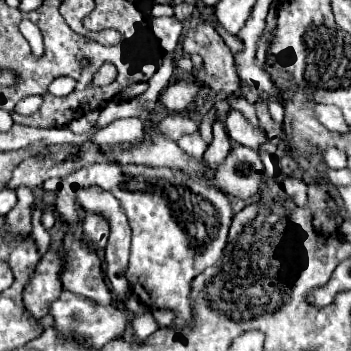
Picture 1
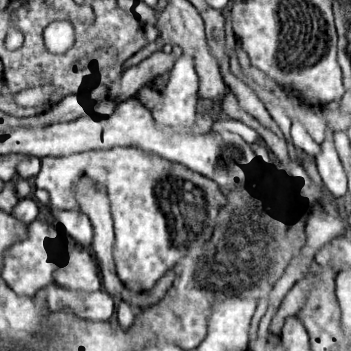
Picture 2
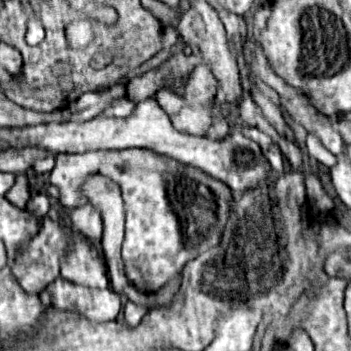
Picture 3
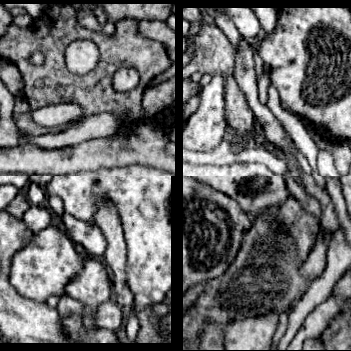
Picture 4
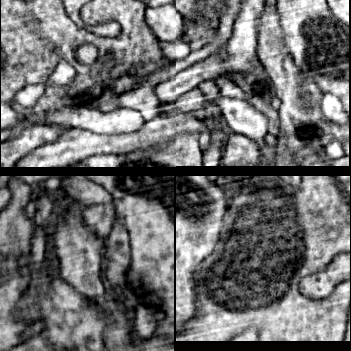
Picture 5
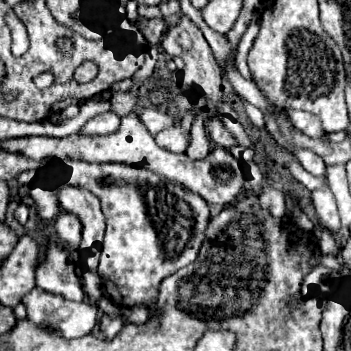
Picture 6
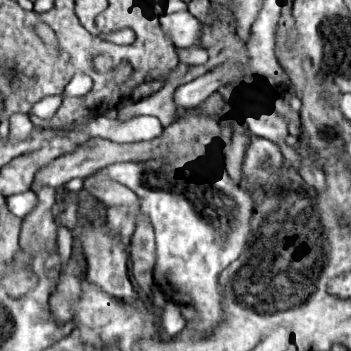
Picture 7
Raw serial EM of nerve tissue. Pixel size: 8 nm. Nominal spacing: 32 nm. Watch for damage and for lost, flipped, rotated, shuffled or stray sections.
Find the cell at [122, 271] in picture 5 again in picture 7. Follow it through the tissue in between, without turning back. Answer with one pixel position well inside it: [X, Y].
[143, 243]

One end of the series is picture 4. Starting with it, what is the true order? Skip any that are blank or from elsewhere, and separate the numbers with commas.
4, 2, 3, 6, 1, 7, 5

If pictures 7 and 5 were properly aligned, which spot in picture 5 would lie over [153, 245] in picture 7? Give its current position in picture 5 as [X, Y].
[127, 247]

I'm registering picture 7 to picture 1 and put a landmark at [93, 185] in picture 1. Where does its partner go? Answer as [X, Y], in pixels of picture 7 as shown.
[114, 184]

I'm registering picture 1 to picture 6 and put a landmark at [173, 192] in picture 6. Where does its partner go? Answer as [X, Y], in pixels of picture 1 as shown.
[197, 192]

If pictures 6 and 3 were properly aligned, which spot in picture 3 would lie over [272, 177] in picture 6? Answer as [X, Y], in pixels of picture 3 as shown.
[291, 157]

